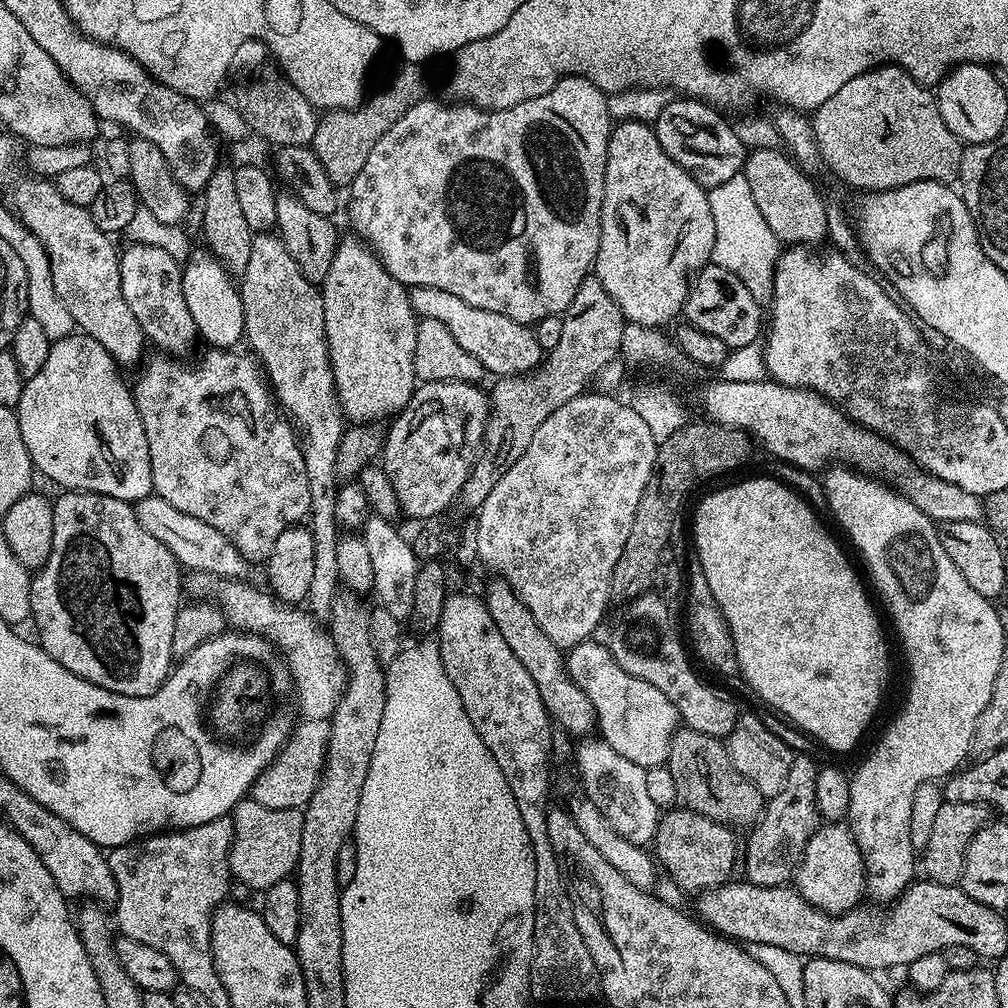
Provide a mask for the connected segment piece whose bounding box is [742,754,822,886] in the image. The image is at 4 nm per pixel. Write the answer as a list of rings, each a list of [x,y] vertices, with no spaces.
[[[793,755],[790,774],[782,790],[774,794],[764,805],[764,815],[751,825],[748,836],[748,849],[742,852],[742,868],[747,883],[758,886],[787,885],[795,877],[802,854],[817,828],[822,823],[818,810],[818,774],[820,768],[808,756]]]

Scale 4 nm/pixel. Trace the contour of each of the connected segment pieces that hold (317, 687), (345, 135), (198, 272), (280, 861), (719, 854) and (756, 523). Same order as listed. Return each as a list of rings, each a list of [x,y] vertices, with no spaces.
[[[189,571],[182,580],[183,591],[192,595],[189,597],[207,598],[219,604],[224,610],[225,621],[233,629],[263,636],[276,645],[292,672],[294,688],[298,693],[298,708],[304,711],[303,719],[328,720],[344,693],[344,685],[348,683],[348,673],[344,671],[344,662],[331,635],[325,629],[323,632],[307,611],[281,604],[267,591],[259,592],[251,584],[243,580],[225,580],[209,572],[193,571]]]
[[[416,62],[403,66],[405,68],[398,69],[381,92],[373,94],[372,100],[370,96],[356,108],[333,108],[317,119],[310,146],[337,189],[344,190],[352,185],[354,178],[358,178],[358,170],[366,166],[366,158],[370,158],[370,150],[374,150],[374,142],[378,142],[378,138],[382,138],[382,134],[386,134],[386,130],[390,130],[390,126],[398,122],[398,118],[402,118],[410,106],[425,99],[428,76],[420,69],[423,67]]]
[[[206,248],[193,249],[191,255],[184,262],[183,294],[186,306],[190,309],[197,335],[209,347],[233,349],[237,347],[245,335],[245,312],[241,300],[239,287],[233,277],[218,262],[216,257]]]
[[[245,798],[232,809],[232,845],[228,855],[228,868],[232,879],[238,885],[263,890],[274,886],[274,882],[289,879],[295,873],[296,863],[302,850],[301,809],[270,810],[251,798]]]
[[[676,806],[660,817],[654,839],[654,856],[682,891],[691,894],[710,892],[729,883],[731,876],[728,875],[735,864],[737,867],[738,848],[736,852],[736,836],[732,832],[735,831],[727,824],[719,824],[691,808]]]
[[[756,476],[753,480],[740,480],[737,484],[728,484],[725,488],[716,488],[709,496],[704,496],[700,500],[700,505],[696,508],[696,513],[692,516],[692,540],[696,543],[696,552],[694,552],[695,559],[700,561],[702,570],[706,574],[706,582],[710,582],[710,591],[713,592],[714,598],[718,602],[718,606],[722,606],[722,614],[726,618],[726,622],[730,626],[730,634],[734,638],[734,650],[738,654],[738,666],[740,667],[740,676],[745,680],[766,703],[772,708],[777,708],[784,716],[789,716],[798,727],[804,732],[809,732],[814,739],[820,744],[825,744],[832,752],[848,752],[860,739],[864,736],[864,731],[872,724],[872,719],[876,716],[876,711],[880,708],[880,695],[884,692],[884,679],[888,676],[888,648],[884,645],[884,636],[880,633],[880,620],[876,617],[876,612],[872,609],[872,604],[868,601],[868,592],[864,589],[864,584],[860,581],[858,573],[852,569],[852,564],[848,561],[846,553],[840,549],[840,544],[831,536],[830,533],[824,529],[824,524],[819,520],[817,509],[813,508],[795,488],[789,487],[779,478],[771,480],[768,476]]]

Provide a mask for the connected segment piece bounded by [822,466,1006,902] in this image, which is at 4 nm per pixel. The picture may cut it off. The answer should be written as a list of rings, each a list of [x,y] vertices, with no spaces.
[[[847,466],[829,467],[824,474],[822,483],[828,499],[827,511],[836,515],[837,522],[868,563],[868,572],[877,590],[884,595],[889,614],[896,619],[896,632],[904,643],[904,656],[908,659],[908,697],[900,713],[889,722],[880,741],[873,746],[872,753],[857,766],[856,773],[851,773],[850,806],[846,817],[864,859],[867,895],[891,902],[918,876],[918,850],[910,842],[910,806],[914,806],[914,790],[923,784],[943,781],[969,759],[978,718],[982,710],[986,710],[986,702],[990,702],[994,678],[1006,651],[1004,624],[996,613],[997,605],[978,594],[978,590],[962,578],[962,570],[950,562],[950,554],[946,554],[940,541],[937,521],[922,514],[914,502],[879,479]]]

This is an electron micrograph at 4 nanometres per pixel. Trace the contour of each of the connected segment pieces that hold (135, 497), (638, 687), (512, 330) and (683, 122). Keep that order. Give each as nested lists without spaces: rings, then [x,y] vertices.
[[[73,334],[61,340],[54,340],[52,341],[50,355],[47,356],[42,370],[38,370],[38,374],[34,374],[34,378],[25,380],[22,398],[16,404],[14,411],[18,418],[18,426],[22,430],[22,442],[26,442],[26,450],[32,459],[32,467],[39,475],[41,472],[46,479],[53,480],[56,484],[61,484],[59,487],[64,490],[93,492],[94,494],[109,496],[110,498],[135,502],[153,495],[150,446],[146,446],[146,434],[142,430],[142,418],[136,409],[131,387],[127,383],[124,385],[124,380],[120,377],[119,371],[121,372],[121,369],[116,361],[112,359],[112,355],[92,336]]]
[[[589,638],[567,649],[566,659],[570,678],[574,678],[586,698],[590,698],[590,706],[594,706],[599,735],[618,754],[637,766],[647,769],[667,765],[672,739],[681,723],[680,715],[674,710],[674,702],[670,702],[662,690],[654,690],[650,682],[642,682],[642,678],[626,674],[626,670],[622,670],[613,658],[611,647],[594,641]]]
[[[418,286],[408,288],[410,306],[420,320],[434,318],[434,322],[442,322],[454,339],[460,343],[462,350],[467,350],[482,362],[485,373],[493,377],[521,376],[539,368],[542,353],[536,341],[535,331],[529,325],[514,322],[514,318],[506,318],[506,314],[494,314],[494,310],[478,310],[478,306],[470,306],[470,302],[462,302],[455,294],[447,290],[438,290],[435,286]]]
[[[695,98],[669,99],[666,110],[658,114],[654,125],[662,150],[682,166],[703,188],[710,189],[730,182],[744,170],[746,149],[738,138],[735,127],[713,105]]]

